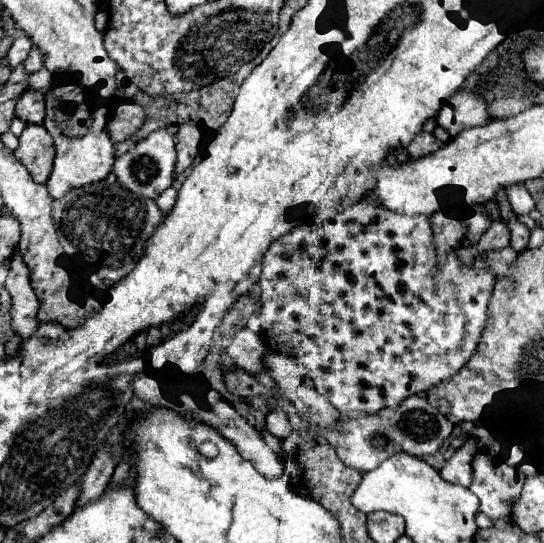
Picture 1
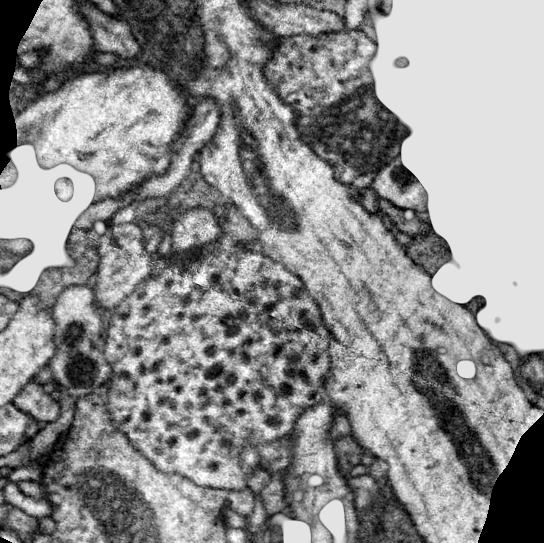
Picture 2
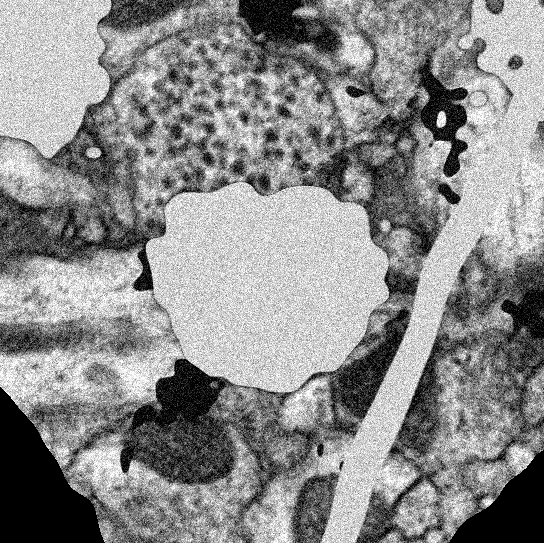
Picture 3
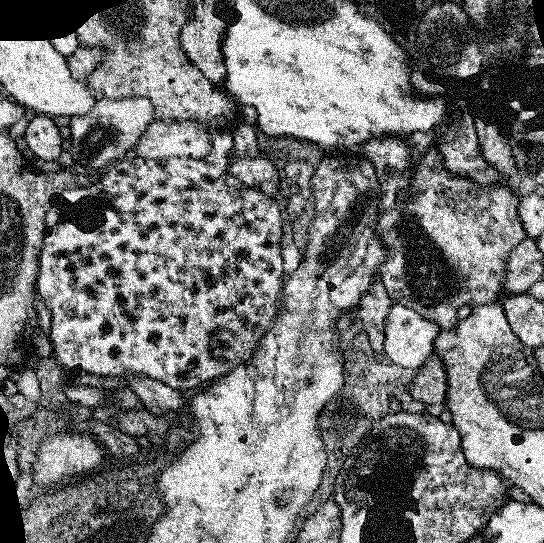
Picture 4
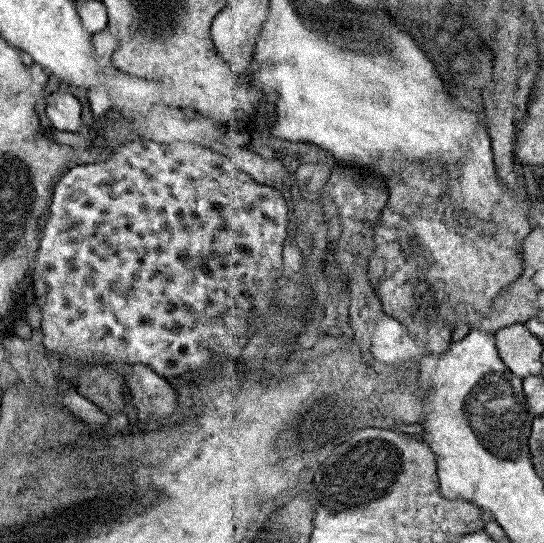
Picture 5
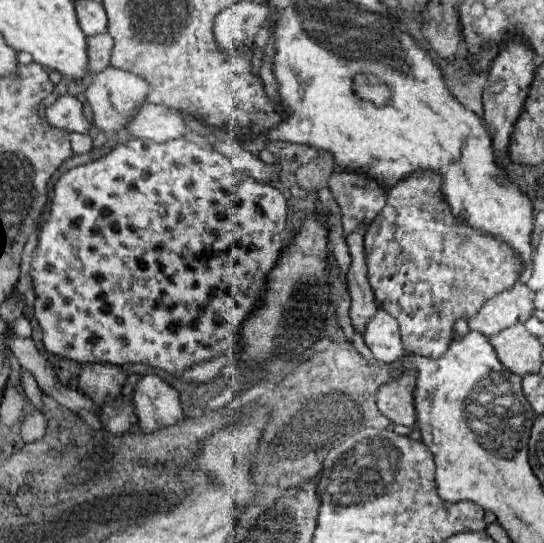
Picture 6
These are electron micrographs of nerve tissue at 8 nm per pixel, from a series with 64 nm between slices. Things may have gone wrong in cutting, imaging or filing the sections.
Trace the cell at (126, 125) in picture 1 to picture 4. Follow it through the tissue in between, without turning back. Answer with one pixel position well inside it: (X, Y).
(431, 385)

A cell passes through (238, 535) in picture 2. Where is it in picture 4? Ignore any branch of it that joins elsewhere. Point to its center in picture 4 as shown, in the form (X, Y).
(27, 385)

